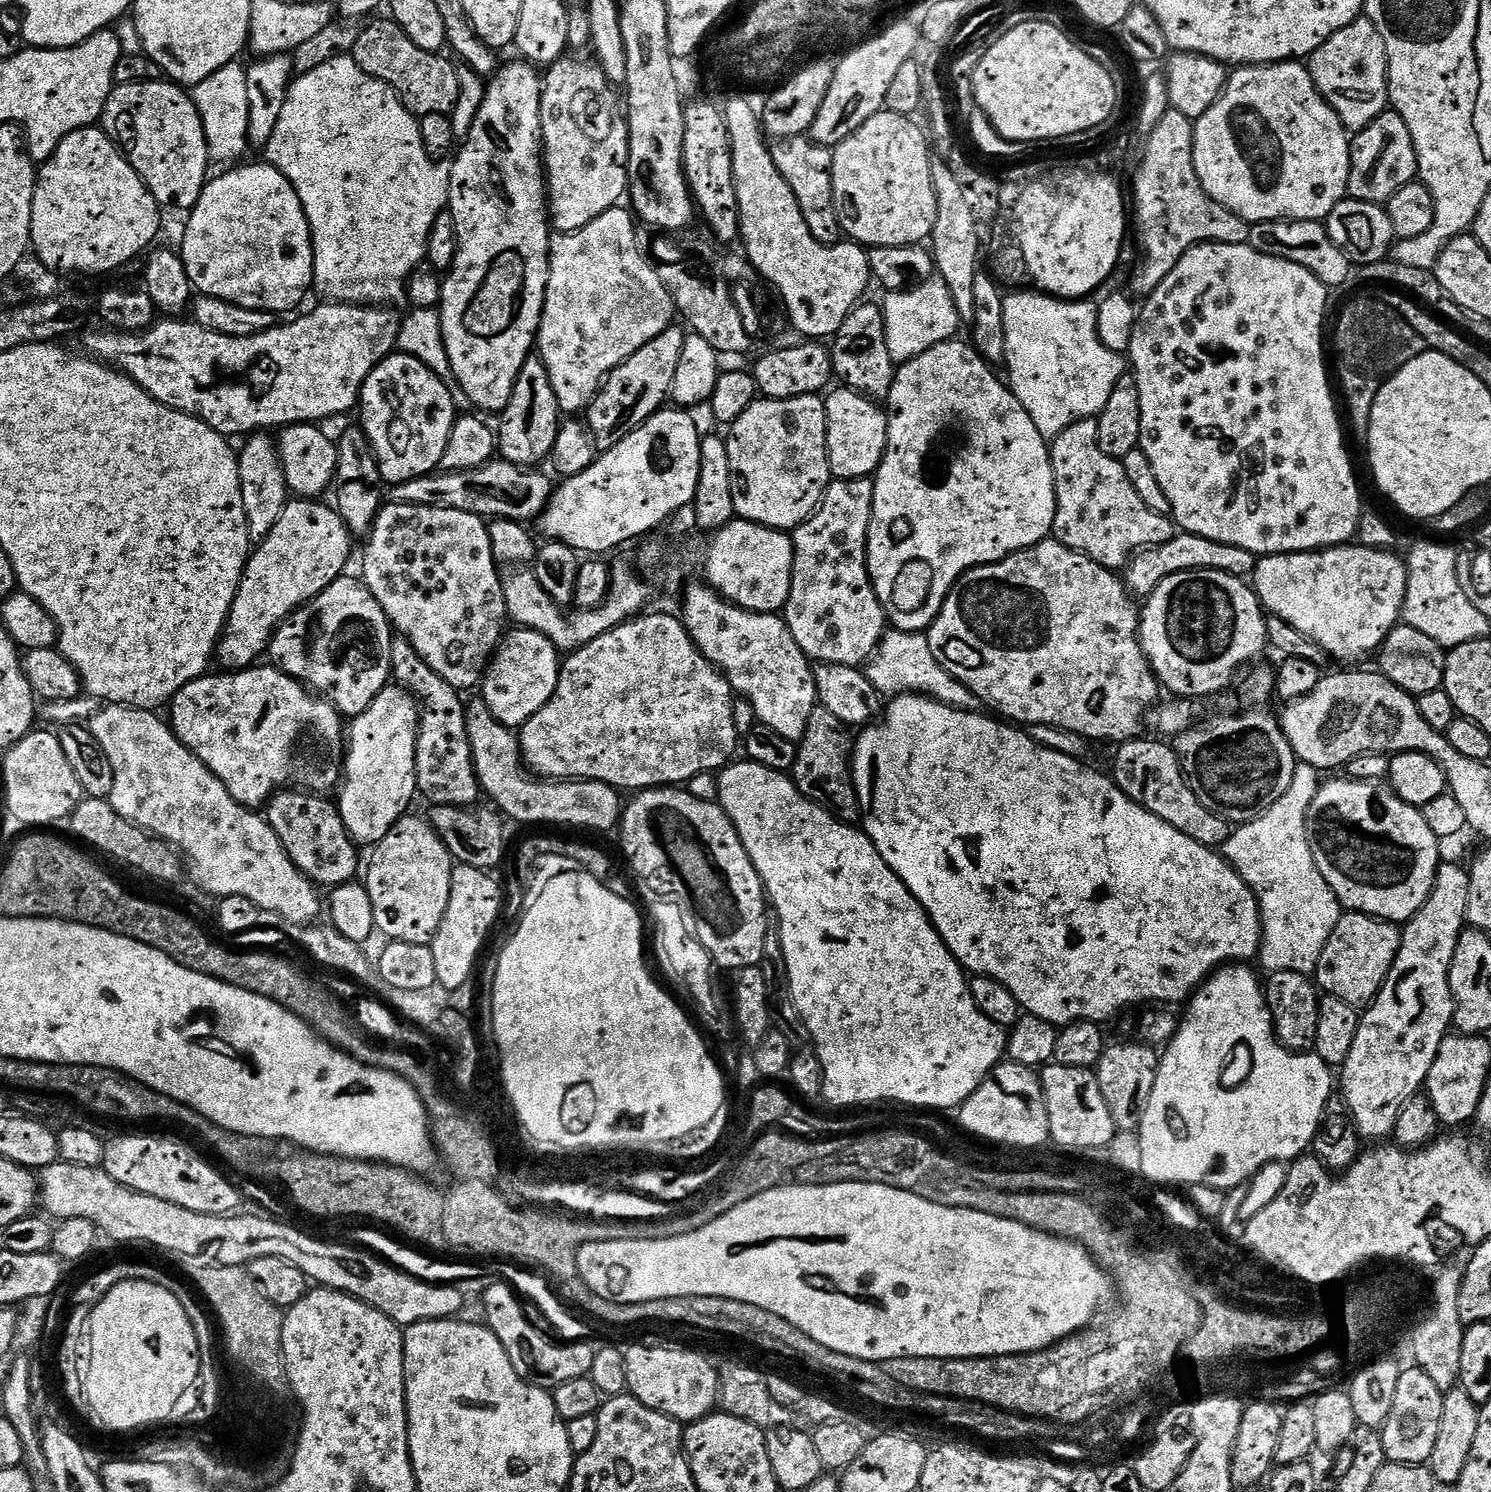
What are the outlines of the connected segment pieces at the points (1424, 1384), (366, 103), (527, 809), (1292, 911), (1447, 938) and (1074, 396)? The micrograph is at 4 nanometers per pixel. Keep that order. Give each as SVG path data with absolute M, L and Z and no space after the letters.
M1415 1366L1405 1367L1398 1378L1398 1391L1394 1393L1394 1407L1384 1427L1379 1429L1382 1446L1386 1450L1389 1464L1427 1465L1434 1454L1438 1442L1438 1429L1442 1422L1442 1402L1444 1392L1438 1390L1426 1373Z
M351 55L330 58L322 66L314 70L297 75L291 81L288 97L282 107L282 118L278 118L278 126L274 126L274 134L270 138L266 149L267 163L273 164L281 174L294 186L302 206L306 210L306 218L310 222L312 231L312 249L314 250L314 270L312 283L315 291L320 291L325 301L337 304L367 304L369 306L392 306L395 300L403 301L406 296L408 279L412 273L425 263L428 255L428 239L430 230L434 226L434 218L446 208L446 178L452 172L449 161L429 160L426 150L422 146L420 122L413 116L412 111L396 97L396 92L381 80L370 78L352 60Z
M476 698L473 704L469 703L466 708L466 726L468 727L468 737L470 738L470 750L474 754L474 766L476 767L476 773L480 779L480 787L485 797L489 796L491 803L495 805L497 809L509 821L517 820L520 824L569 824L572 828L593 828L596 832L608 832L617 827L620 823L620 817L622 815L622 800L620 804L621 793L617 789L610 787L609 784L603 784L600 780L545 780L543 778L537 778L529 774L524 766L522 759L522 753L520 751L520 737L513 729L503 725L502 722L495 718L495 715L490 712L484 701L480 698Z
M1297 763L1290 790L1259 818L1241 824L1222 846L1222 855L1250 886L1260 907L1264 934L1260 938L1258 961L1265 973L1315 973L1318 958L1334 934L1342 915L1340 899L1330 890L1322 870L1314 862L1306 834L1306 814L1322 783L1321 773L1309 764Z
M1441 863L1430 898L1413 920L1403 925L1400 949L1394 958L1394 966L1370 1007L1360 1016L1357 1037L1350 1047L1342 1071L1338 1076L1338 1088L1342 1093L1344 1107L1356 1124L1356 1130L1368 1142L1380 1142L1383 1136L1391 1137L1396 1131L1398 1114L1410 1098L1414 1098L1425 1087L1430 1066L1438 1054L1440 1044L1449 1035L1454 1024L1456 1007L1448 975L1458 946L1458 938L1466 927L1468 903L1470 902L1470 878L1468 868L1460 864Z
M1016 290L1004 297L1004 321L1006 322L1006 369L1008 368L1007 383L1010 385L1012 392L1018 398L1018 402L1022 402L1022 406L1026 410L1026 414L1030 414L1030 418L1034 418L1034 426L1038 426L1038 430L1045 438L1054 438L1058 434L1062 434L1062 430L1066 430L1066 426L1074 426L1074 422L1079 420L1090 420L1099 417L1100 411L1106 406L1106 402L1110 402L1110 394L1114 390L1114 386L1118 386L1118 378L1122 378L1126 374L1126 360L1119 352L1112 352L1102 342L1102 338L1098 334L1098 318L1096 317L1097 305L1090 303L1087 299L1077 299L1075 302L1069 302L1067 299L1057 298L1054 295L1041 294L1039 291L1028 292L1029 290Z

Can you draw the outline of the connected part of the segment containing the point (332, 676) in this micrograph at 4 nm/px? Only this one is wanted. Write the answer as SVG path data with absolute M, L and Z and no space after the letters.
M345 574L326 590L322 590L310 603L284 619L276 630L270 645L271 663L281 672L292 676L311 691L329 700L345 718L355 718L368 709L383 688L389 687L392 675L392 642L394 629L382 606L364 587L363 579L351 580Z

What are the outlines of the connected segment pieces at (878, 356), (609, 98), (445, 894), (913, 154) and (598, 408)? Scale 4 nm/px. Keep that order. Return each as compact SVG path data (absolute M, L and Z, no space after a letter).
M868 303L857 304L840 327L838 335L831 341L832 370L835 379L840 380L843 387L869 398L887 398L896 377L896 368L890 358L890 346L886 346L884 309L879 303Z
M568 54L547 67L542 76L540 94L540 135L546 169L546 195L550 224L556 232L582 230L582 226L594 222L598 214L606 214L606 210L617 207L629 191L628 121L621 101L620 104L616 101L617 89L608 83L598 63L591 59L575 58L575 55Z
M406 814L394 825L372 849L372 861L367 861L368 880L366 887L370 894L370 902L374 906L374 922L376 932L388 937L389 941L401 940L402 942L414 942L415 944L431 945L438 926L442 926L442 918L446 914L446 906L450 902L450 878L454 861L448 852L447 846L440 841L440 835L436 833L431 823L420 816Z
M880 111L874 114L846 142L836 145L832 154L832 177L834 178L834 206L838 222L849 241L869 249L882 246L907 248L924 244L934 230L938 218L938 202L934 198L932 181L933 153L925 129L916 125L915 119Z
M673 326L662 330L658 338L654 338L638 354L630 354L626 362L619 364L614 371L608 373L604 385L600 388L592 403L586 409L586 427L592 434L592 439L600 452L608 452L626 434L630 434L642 422L646 422L665 407L672 391L674 374L678 370L678 362L682 358L685 329Z

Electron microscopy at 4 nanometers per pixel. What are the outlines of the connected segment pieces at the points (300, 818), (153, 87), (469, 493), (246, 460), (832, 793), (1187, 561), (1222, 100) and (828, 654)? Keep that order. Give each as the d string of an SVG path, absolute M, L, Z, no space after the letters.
M284 790L273 796L267 805L266 819L274 834L278 834L286 854L290 854L294 866L298 866L298 870L306 874L313 884L331 890L357 879L356 871L362 868L361 849L346 830L333 801L331 804L320 794Z
M159 79L149 84L113 87L104 107L102 127L119 144L161 209L191 210L196 205L210 176L210 157L202 118L181 85Z
M493 458L474 470L437 470L430 476L402 482L391 489L390 496L397 504L434 506L446 510L462 510L466 514L497 520L532 522L543 514L553 491L554 484L535 467L523 468L521 464L503 458Z
M252 434L247 437L244 449L239 449L238 474L242 486L242 506L246 510L248 523L248 539L258 545L274 530L278 518L282 518L282 510L288 505L290 493L284 477L284 467L280 461L280 449L277 441L268 434Z
M817 707L806 722L806 734L798 741L794 766L790 773L796 788L810 802L822 806L835 820L853 826L861 823L860 803L852 781L853 737L849 729L830 710Z
M1181 531L1170 542L1146 548L1136 553L1126 565L1126 587L1133 597L1147 598L1166 578L1183 572L1194 570L1218 570L1231 576L1251 577L1256 569L1258 557L1250 550L1242 550L1242 546L1230 546L1222 542L1214 542L1210 538L1202 538L1198 534Z
M1285 62L1282 64L1253 64L1240 66L1229 75L1228 85L1224 93L1202 114L1202 118L1195 121L1194 127L1194 170L1198 174L1198 182L1223 208L1228 208L1236 216L1251 222L1261 224L1264 220L1318 220L1327 221L1329 214L1338 206L1338 202L1345 199L1348 191L1348 175L1352 169L1352 149L1350 136L1344 127L1344 123L1338 118L1338 114L1322 98L1322 94L1314 86L1312 75L1307 67L1300 62Z
M871 479L833 482L824 492L819 508L791 533L796 549L792 567L792 589L788 603L782 609L794 642L806 653L809 661L841 664L851 668L867 665L876 653L886 631L886 617L872 580L868 576L868 531L874 506L874 483Z

